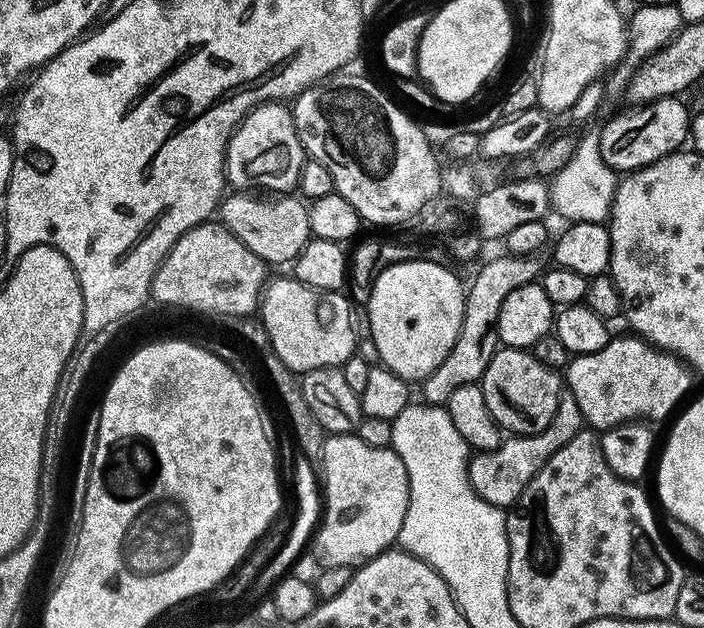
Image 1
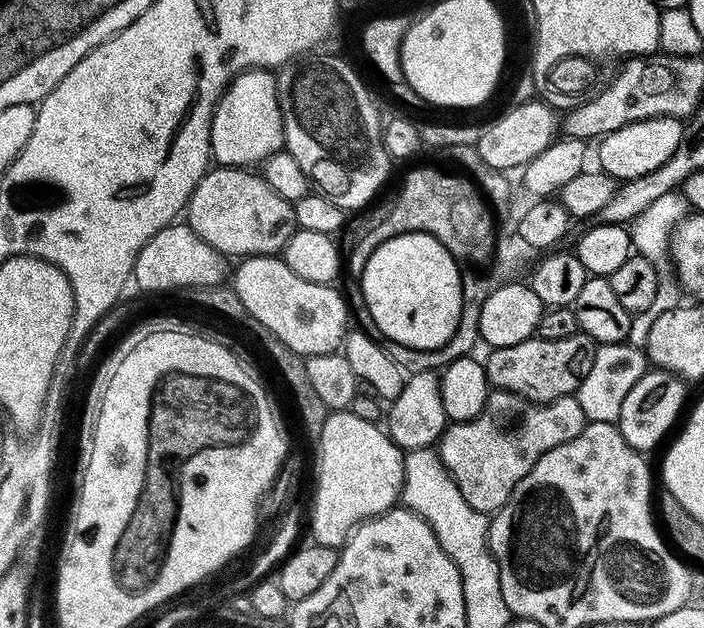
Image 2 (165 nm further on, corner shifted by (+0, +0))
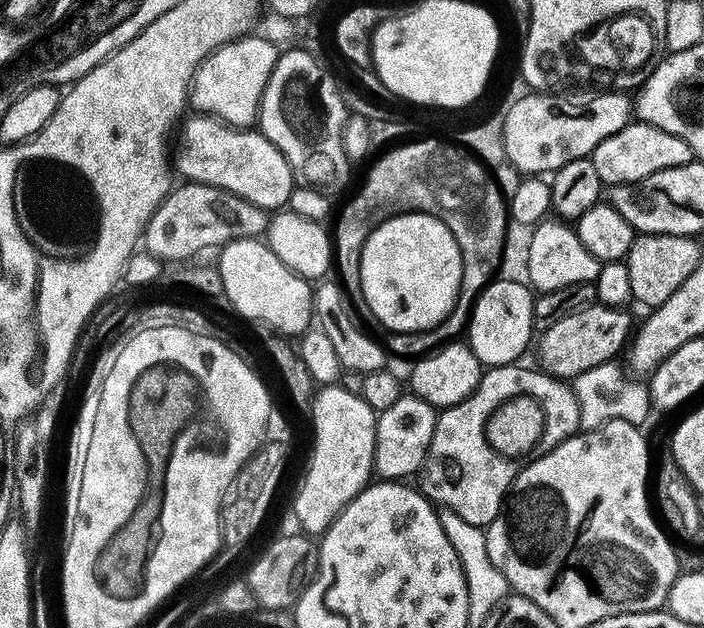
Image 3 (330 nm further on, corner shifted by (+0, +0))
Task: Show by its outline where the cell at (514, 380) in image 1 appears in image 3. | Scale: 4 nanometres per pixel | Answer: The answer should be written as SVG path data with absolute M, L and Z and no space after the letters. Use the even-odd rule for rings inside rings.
M597 302L586 310L570 314L570 318L562 318L562 322L554 322L554 326L539 333L539 367L549 377L568 382L586 370L592 370L608 361L615 361L619 357L620 347L622 352L633 331L632 320L626 313L624 308L607 308L605 304Z

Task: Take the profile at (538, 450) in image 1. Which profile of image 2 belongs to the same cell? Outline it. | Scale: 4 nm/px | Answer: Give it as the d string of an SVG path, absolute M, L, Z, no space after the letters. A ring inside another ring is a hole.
M505 388L493 389L484 403L483 410L474 419L451 423L441 436L438 455L450 473L465 502L478 512L495 514L503 508L512 496L513 483L504 480L504 456L509 460L508 468L512 477L525 477L533 468L534 462L544 453L559 444L572 440L584 429L586 419L577 407L575 395L563 396L556 400L529 405L521 413L527 423L519 423L516 430L503 436L508 422L510 402L515 401L515 393ZM504 448L508 448L504 452Z

